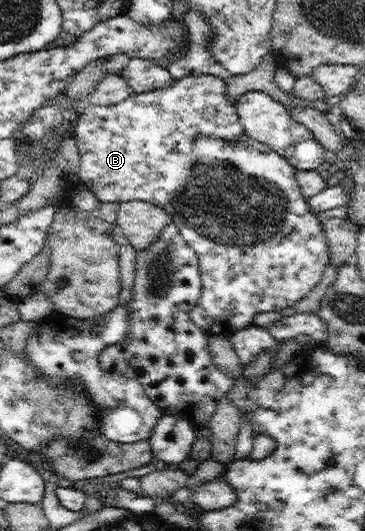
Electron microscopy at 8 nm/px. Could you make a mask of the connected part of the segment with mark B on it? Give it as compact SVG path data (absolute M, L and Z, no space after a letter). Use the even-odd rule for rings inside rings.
M212 74L191 75L175 80L164 89L152 90L146 93L130 94L129 98L114 105L91 105L79 114L73 126L73 138L76 141L81 165L79 180L101 203L122 203L131 200L149 202L159 206L171 217L172 223L179 230L180 237L195 252L201 273L201 299L190 312L190 317L199 328L209 336L230 337L237 330L243 330L254 324L254 318L259 312L277 312L294 306L297 301L309 295L321 280L323 270L330 262L327 238L324 234L322 222L311 210L308 198L302 193L295 178L296 168L283 155L271 150L270 146L251 138L241 126L234 102L226 99L226 82L219 76Z

